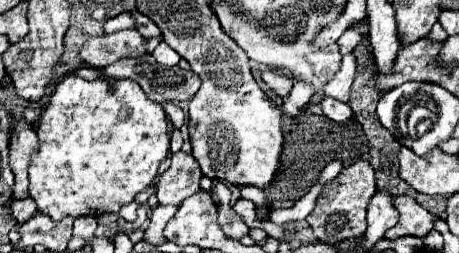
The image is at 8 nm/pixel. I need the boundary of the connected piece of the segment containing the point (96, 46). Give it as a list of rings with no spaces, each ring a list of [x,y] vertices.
[[[121,30],[89,38],[79,56],[93,68],[105,68],[121,58],[139,58],[147,54],[145,44],[147,40],[137,30]]]

